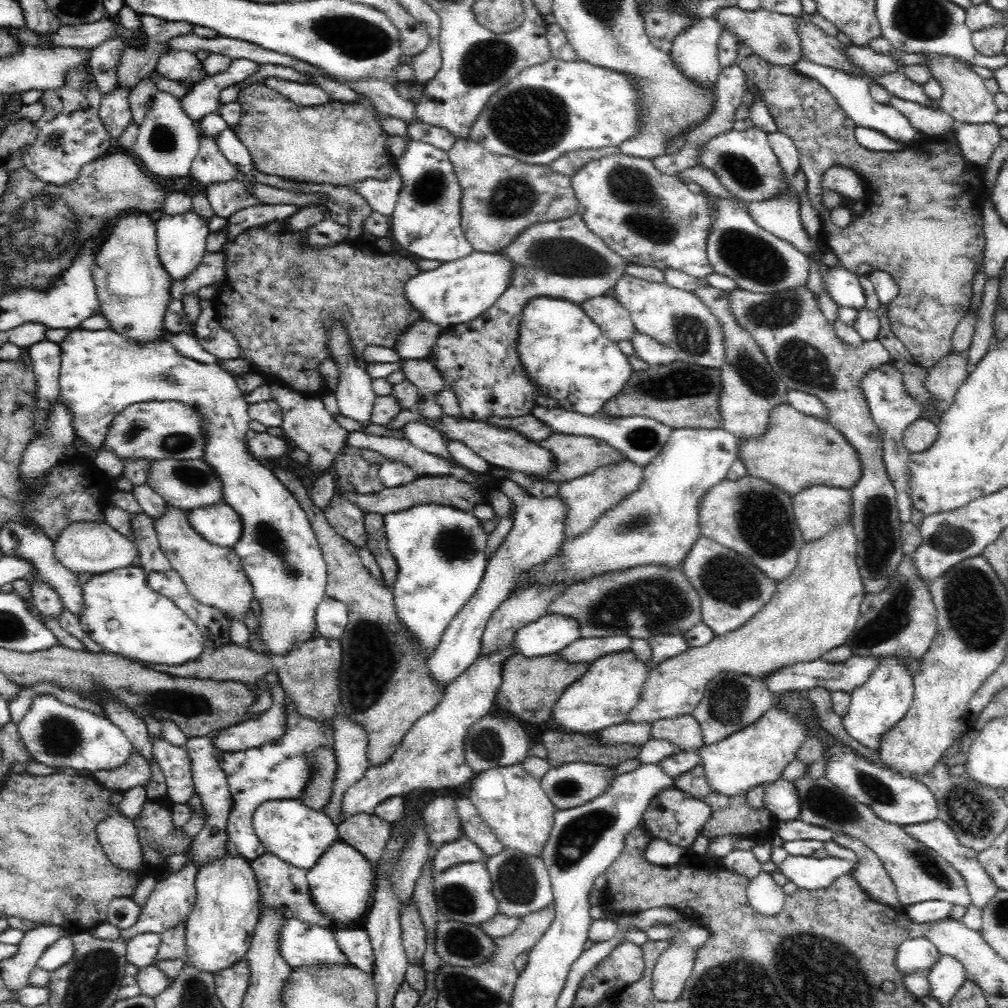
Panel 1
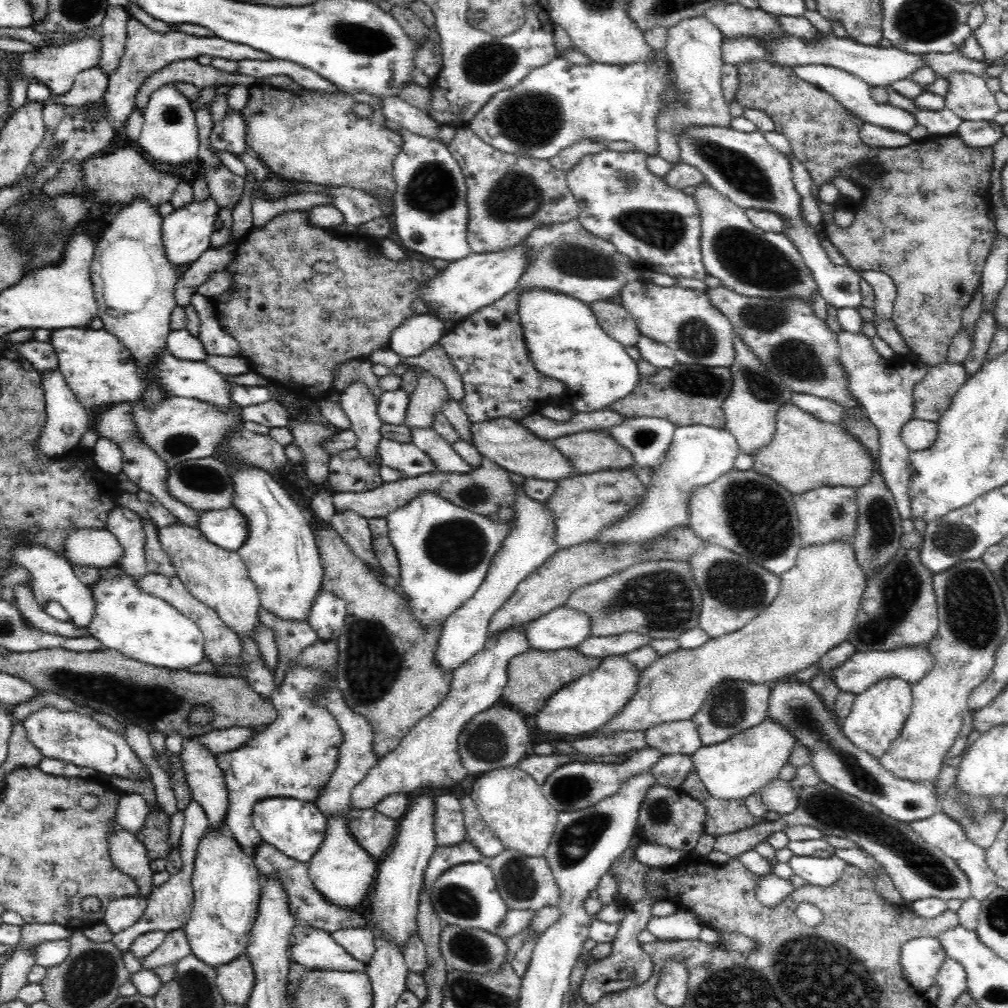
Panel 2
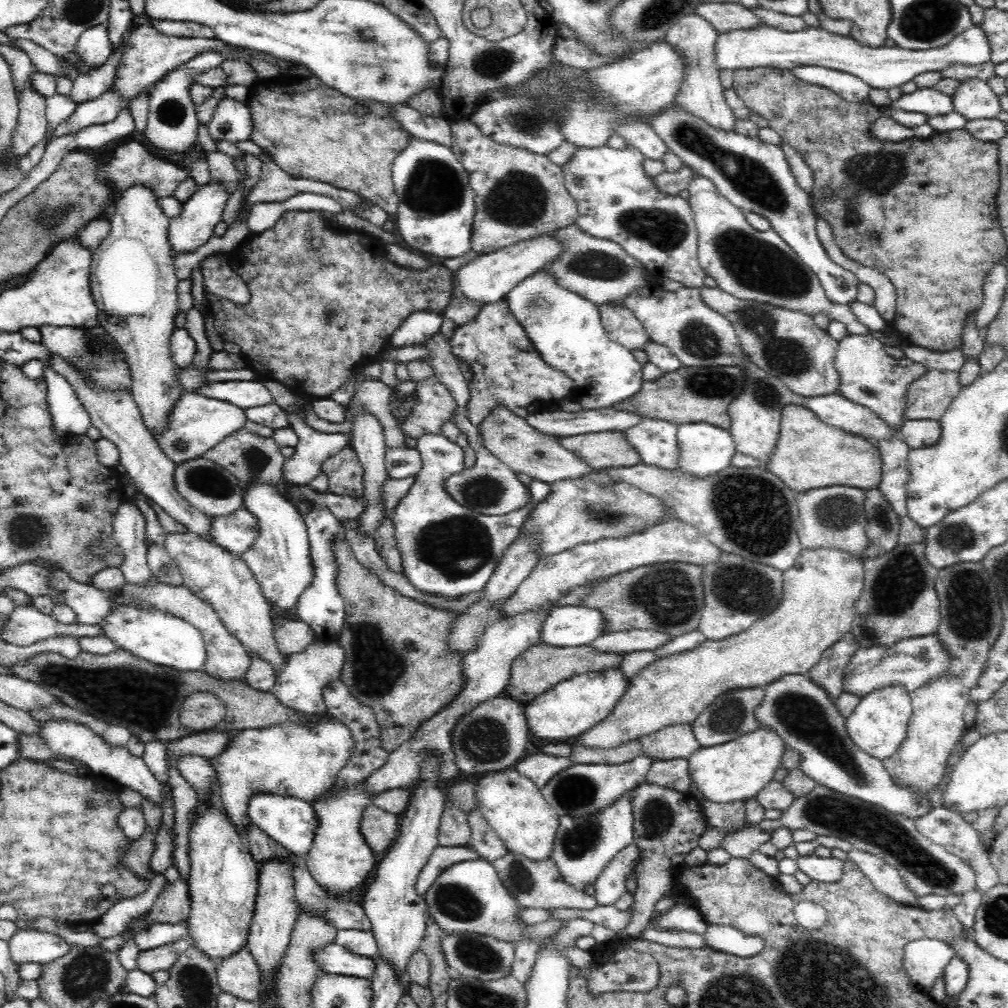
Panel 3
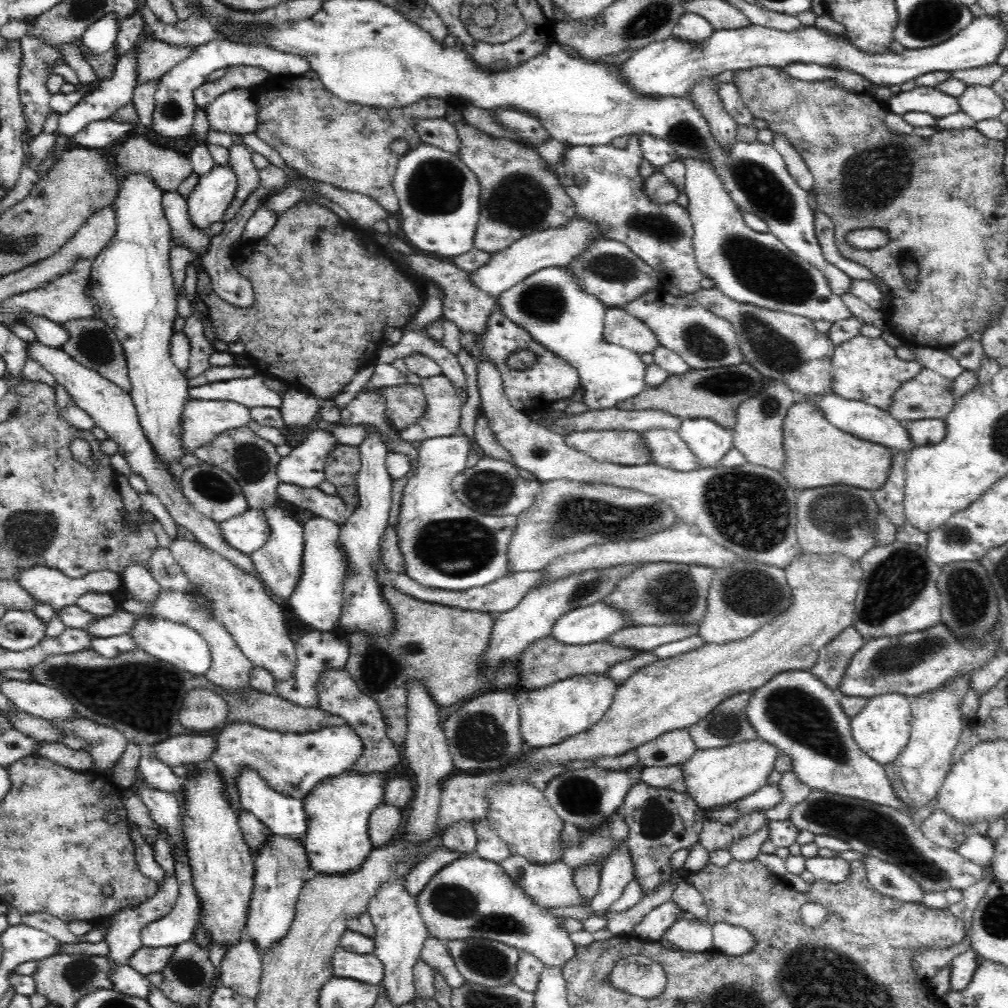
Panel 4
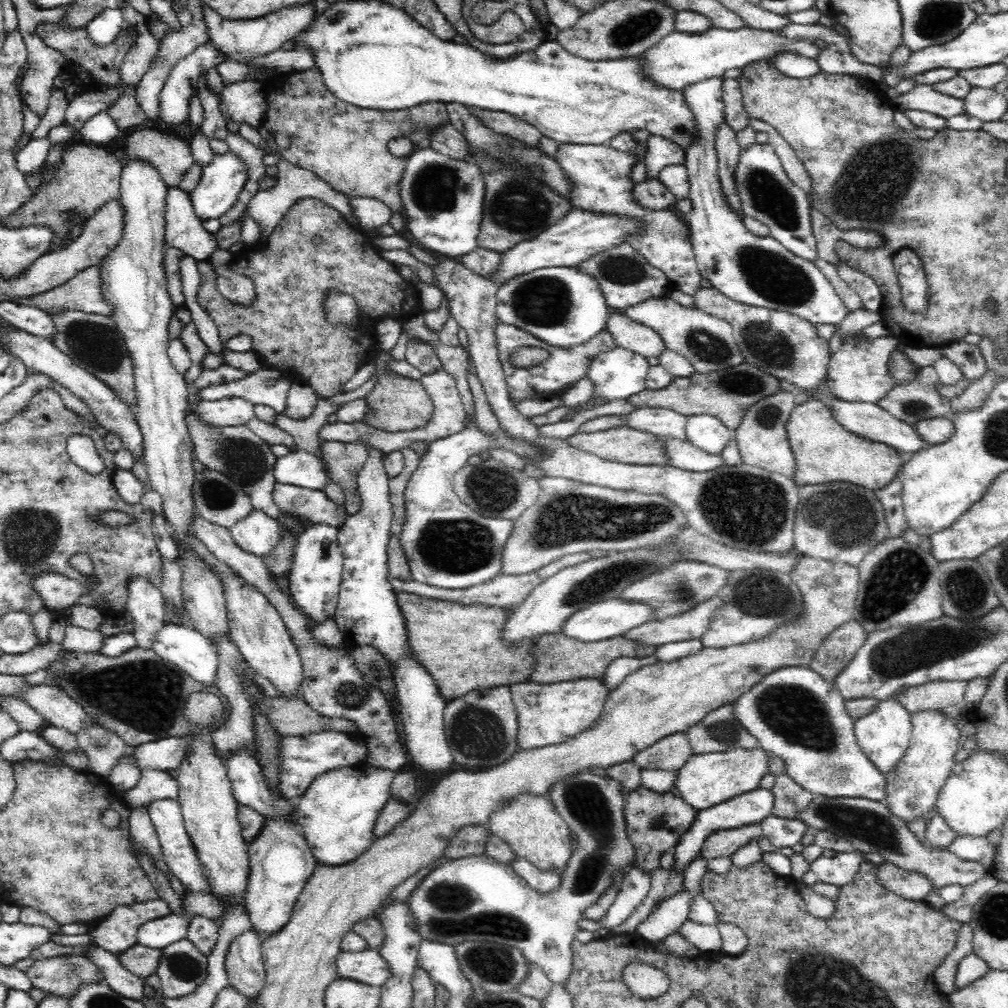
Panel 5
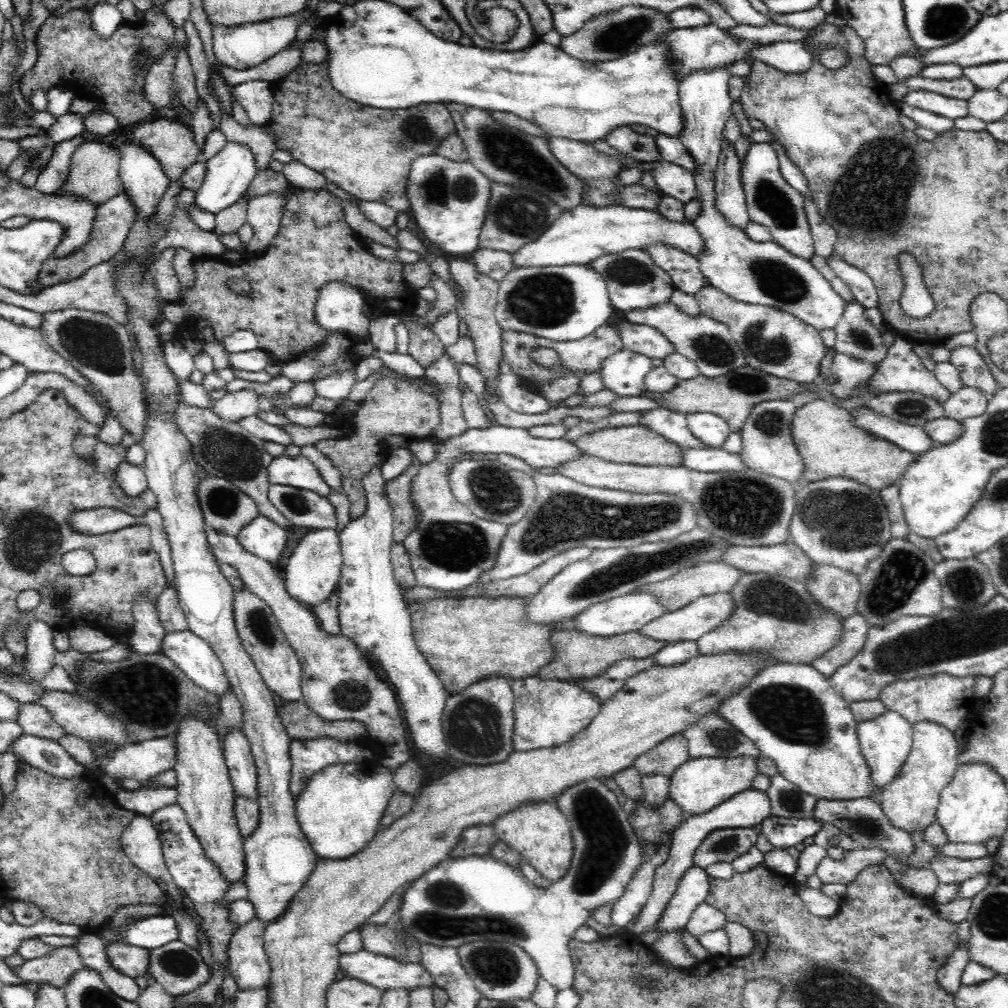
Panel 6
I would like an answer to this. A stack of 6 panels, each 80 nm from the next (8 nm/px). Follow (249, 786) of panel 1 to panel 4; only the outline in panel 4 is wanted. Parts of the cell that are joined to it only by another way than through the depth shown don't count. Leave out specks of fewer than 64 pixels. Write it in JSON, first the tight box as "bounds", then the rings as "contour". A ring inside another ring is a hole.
{"bounds":[208,628,363,813],"contour":[[[310,628],[308,632],[298,638],[295,642],[296,650],[296,668],[294,669],[294,678],[286,682],[278,683],[278,695],[282,698],[288,698],[290,703],[304,708],[318,708],[319,701],[317,696],[317,683],[319,674],[325,669],[340,669],[346,665],[349,657],[350,645],[344,636],[335,632],[322,632]],[[235,721],[214,738],[214,751],[210,752],[208,760],[228,787],[230,805],[236,813],[241,809],[241,802],[234,778],[240,768],[254,768],[272,790],[302,800],[310,796],[310,792],[322,780],[350,769],[363,752],[362,740],[349,726],[323,728],[308,733],[283,733],[256,727],[248,721]]]}

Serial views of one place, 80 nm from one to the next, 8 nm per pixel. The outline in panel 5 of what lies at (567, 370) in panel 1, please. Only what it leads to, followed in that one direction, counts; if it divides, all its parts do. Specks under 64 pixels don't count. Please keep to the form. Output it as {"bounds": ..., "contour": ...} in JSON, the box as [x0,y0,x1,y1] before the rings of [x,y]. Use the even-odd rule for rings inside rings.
{"bounds":[495,267,650,402],"contour":[[[578,267],[537,268],[532,272],[526,272],[525,275],[514,276],[513,279],[498,286],[497,299],[498,307],[495,316],[498,322],[535,335],[551,347],[560,348],[560,346],[586,342],[606,327],[607,318],[610,317],[609,307],[602,289],[599,288],[599,282],[590,275],[584,274]],[[629,350],[593,358],[587,377],[594,383],[593,396],[608,402],[629,399],[646,389],[645,378],[650,368],[645,356]]]}

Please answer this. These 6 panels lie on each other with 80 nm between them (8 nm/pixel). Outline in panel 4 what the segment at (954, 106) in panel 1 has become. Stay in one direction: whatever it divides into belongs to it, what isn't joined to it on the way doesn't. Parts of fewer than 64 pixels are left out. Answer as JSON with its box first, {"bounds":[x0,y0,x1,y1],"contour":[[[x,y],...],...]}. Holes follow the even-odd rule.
{"bounds":[958,85,1006,122],"contour":[[[970,85],[965,88],[962,96],[958,98],[959,107],[962,112],[965,112],[970,118],[973,118],[976,122],[981,120],[998,119],[1000,113],[1006,110],[1005,102],[996,91],[988,85]]]}

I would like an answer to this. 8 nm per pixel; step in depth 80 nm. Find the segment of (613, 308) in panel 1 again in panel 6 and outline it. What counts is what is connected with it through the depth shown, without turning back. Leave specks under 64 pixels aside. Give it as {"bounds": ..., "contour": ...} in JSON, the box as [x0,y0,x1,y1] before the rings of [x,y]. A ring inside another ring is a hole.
{"bounds":[615,321,676,358],"contour":[[[629,321],[616,322],[615,328],[626,349],[643,354],[648,358],[662,358],[676,353],[674,347],[658,329]]]}

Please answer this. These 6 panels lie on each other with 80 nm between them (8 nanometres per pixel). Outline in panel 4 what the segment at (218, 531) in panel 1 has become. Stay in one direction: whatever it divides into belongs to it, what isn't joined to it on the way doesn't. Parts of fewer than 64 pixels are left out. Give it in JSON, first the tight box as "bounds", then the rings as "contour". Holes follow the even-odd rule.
{"bounds":[219,508,269,555],"contour":[[[249,508],[246,512],[219,524],[226,543],[242,554],[249,555],[269,539],[269,524],[259,510]]]}

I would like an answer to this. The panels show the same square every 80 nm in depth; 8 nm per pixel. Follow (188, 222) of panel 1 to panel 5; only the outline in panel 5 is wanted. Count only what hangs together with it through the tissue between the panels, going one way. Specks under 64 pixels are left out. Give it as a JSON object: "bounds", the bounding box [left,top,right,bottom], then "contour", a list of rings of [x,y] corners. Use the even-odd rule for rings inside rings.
{"bounds":[191,149,248,221],"contour":[[[228,149],[224,154],[214,155],[203,168],[200,184],[191,193],[196,217],[200,221],[218,219],[236,204],[246,182],[248,182],[247,166],[237,154]]]}

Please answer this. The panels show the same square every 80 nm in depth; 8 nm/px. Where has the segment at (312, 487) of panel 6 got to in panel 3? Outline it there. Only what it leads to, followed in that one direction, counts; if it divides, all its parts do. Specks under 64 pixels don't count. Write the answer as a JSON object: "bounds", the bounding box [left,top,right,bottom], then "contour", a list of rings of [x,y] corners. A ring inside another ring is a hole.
{"bounds":[282,395,350,487],"contour":[[[297,395],[297,397],[299,400],[294,403],[294,408],[291,411],[286,411],[286,420],[288,421],[288,426],[298,435],[299,441],[294,447],[294,455],[286,459],[282,466],[282,479],[296,487],[303,487],[310,484],[322,473],[321,466],[328,458],[341,452],[342,448],[346,448],[350,444],[348,444],[348,435],[342,433],[322,433],[314,430],[305,419],[306,407],[309,405],[312,407],[312,399],[304,395]]]}

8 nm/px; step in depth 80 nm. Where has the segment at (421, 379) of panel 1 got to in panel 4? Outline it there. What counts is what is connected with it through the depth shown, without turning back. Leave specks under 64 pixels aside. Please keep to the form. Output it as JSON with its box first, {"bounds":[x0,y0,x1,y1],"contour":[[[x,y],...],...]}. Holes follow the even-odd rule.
{"bounds":[398,372,464,443],"contour":[[[442,372],[438,376],[422,379],[421,387],[426,398],[426,410],[413,425],[398,431],[404,443],[422,442],[430,437],[456,435],[460,429],[460,415],[464,400],[451,380]]]}

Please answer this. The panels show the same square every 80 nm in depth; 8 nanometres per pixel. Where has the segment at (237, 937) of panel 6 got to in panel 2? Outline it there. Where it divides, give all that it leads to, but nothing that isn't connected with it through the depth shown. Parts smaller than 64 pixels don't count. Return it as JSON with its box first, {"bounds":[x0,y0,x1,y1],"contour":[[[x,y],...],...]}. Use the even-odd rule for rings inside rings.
{"bounds":[215,954,255,1004],"contour":[[[246,954],[236,956],[228,964],[215,967],[216,984],[225,1002],[229,1004],[246,1004],[254,988],[255,972]]]}

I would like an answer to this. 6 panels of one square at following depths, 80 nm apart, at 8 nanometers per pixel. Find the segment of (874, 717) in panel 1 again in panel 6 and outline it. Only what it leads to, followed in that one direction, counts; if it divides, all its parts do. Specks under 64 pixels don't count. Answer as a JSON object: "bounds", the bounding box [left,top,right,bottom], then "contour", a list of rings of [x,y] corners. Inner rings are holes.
{"bounds":[858,710,913,806],"contour":[[[886,710],[882,713],[882,716],[874,718],[874,720],[866,720],[858,723],[858,739],[859,747],[861,748],[862,754],[864,755],[866,764],[870,770],[870,780],[872,780],[871,794],[868,797],[869,800],[877,802],[879,806],[882,806],[883,802],[883,792],[886,790],[888,783],[892,782],[902,768],[903,762],[907,759],[909,752],[911,751],[911,746],[913,743],[913,729],[912,726],[896,711]]]}

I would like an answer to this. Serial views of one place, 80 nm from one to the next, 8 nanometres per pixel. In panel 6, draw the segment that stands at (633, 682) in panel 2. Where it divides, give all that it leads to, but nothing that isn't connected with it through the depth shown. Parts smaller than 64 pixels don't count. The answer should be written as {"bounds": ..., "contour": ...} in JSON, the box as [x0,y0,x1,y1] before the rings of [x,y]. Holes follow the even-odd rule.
{"bounds":[512,676,601,752],"contour":[[[526,676],[512,680],[514,692],[514,731],[512,750],[526,752],[557,747],[578,735],[598,715],[601,708],[595,694],[586,692],[568,681],[540,679],[540,676]]]}

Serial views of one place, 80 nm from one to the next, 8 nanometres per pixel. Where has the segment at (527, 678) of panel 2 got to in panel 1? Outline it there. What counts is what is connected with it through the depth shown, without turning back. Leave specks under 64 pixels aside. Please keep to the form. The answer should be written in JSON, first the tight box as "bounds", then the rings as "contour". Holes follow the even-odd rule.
{"bounds":[494,653,591,723],"contour":[[[558,653],[526,659],[515,654],[503,662],[503,682],[496,696],[494,710],[530,723],[544,723],[549,720],[550,710],[558,698],[590,668],[591,663],[567,663]]]}

